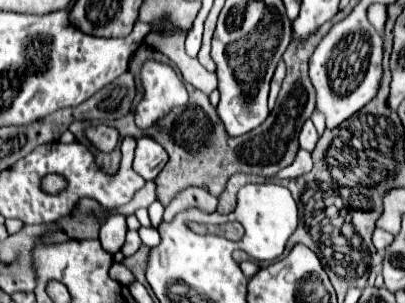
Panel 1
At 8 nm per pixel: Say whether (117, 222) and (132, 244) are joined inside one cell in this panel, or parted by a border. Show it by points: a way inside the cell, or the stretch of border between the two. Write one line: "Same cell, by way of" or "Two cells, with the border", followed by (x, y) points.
Two cells, with the border (121, 250), (123, 248), (123, 245), (125, 244), (128, 230)

